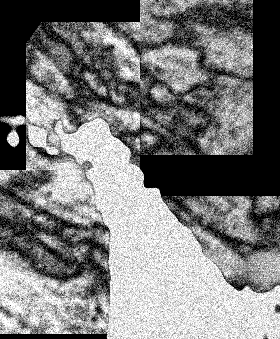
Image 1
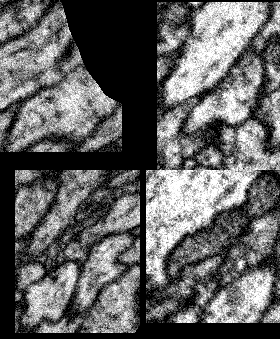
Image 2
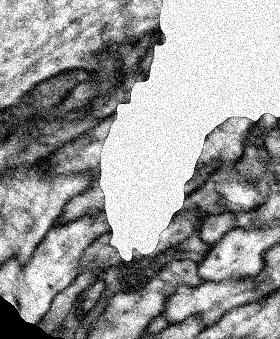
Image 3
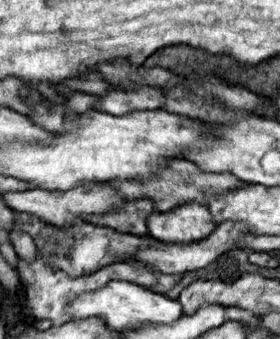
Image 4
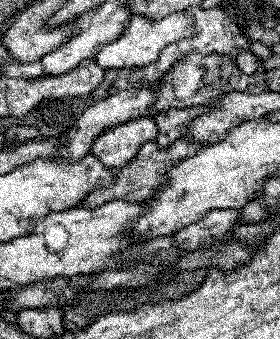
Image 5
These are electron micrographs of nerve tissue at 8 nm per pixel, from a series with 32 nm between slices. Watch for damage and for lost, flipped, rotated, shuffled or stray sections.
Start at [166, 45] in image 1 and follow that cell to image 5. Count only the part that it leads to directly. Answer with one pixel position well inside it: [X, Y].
[140, 45]

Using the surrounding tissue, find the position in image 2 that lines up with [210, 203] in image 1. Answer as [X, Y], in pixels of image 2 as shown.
[251, 82]

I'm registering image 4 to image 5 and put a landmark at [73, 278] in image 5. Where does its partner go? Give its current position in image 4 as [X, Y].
[270, 114]

